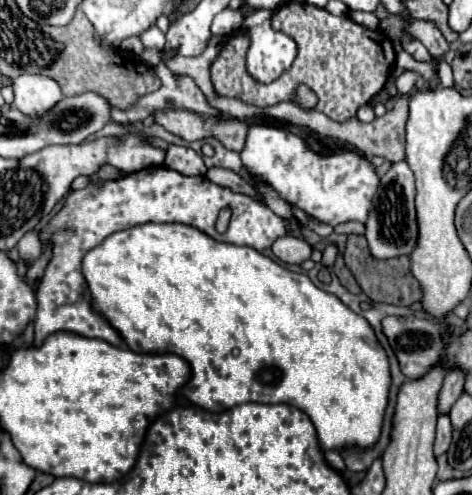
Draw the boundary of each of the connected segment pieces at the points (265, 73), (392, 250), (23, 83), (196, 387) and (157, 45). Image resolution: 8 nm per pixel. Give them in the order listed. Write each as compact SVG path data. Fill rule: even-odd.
M259 9L251 17L243 21L243 31L251 37L251 47L247 51L247 69L249 73L261 81L275 81L287 67L291 67L297 45L285 33L271 29L271 11Z
M405 161L393 163L391 169L379 179L373 207L369 209L369 217L365 221L365 237L369 241L371 253L377 259L391 259L401 255L409 257L417 247L419 227L415 213L415 177Z
M19 75L17 79L13 79L13 91L13 105L29 117L45 115L63 97L59 85L45 75Z
M143 223L135 225L125 231L117 231L109 235L99 247L91 249L83 259L83 275L89 283L89 291L93 297L93 309L99 311L103 317L109 319L109 323L119 331L125 345L131 347L135 353L173 353L189 361L193 377L189 383L181 389L181 393L201 409L221 413L241 403L287 403L303 413L313 421L317 429L317 441L323 451L327 449L369 449L379 441L381 427L383 427L383 415L389 403L389 387L391 387L391 371L389 371L389 359L385 349L379 345L375 331L367 323L365 317L353 313L337 295L327 293L311 283L311 279L303 273L293 273L289 269L283 269L273 259L265 257L263 253L251 249L251 247L239 247L229 243L219 243L211 239L209 235L201 233L195 227L181 225L181 223Z
M153 25L153 27L149 27L143 35L141 35L141 41L143 41L143 45L147 47L147 49L163 49L165 47L165 35Z

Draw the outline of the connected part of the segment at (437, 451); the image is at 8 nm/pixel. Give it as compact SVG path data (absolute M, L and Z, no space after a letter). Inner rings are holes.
M441 415L441 417L437 419L434 442L433 451L435 456L440 456L447 452L447 447L449 447L449 443L451 443L451 421L449 421L447 415Z

